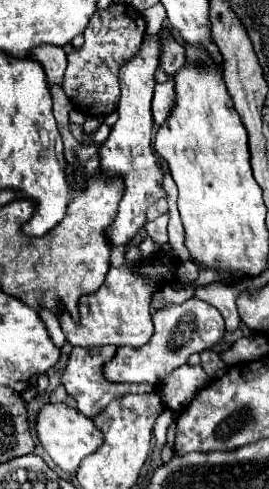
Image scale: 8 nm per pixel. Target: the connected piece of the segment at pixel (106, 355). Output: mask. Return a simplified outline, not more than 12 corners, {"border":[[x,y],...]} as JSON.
{"border":[[116,345],[74,347],[62,385],[86,417],[124,393],[152,385],[108,385],[102,365]]}

